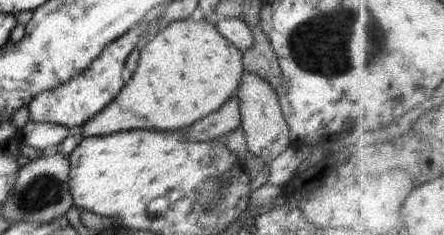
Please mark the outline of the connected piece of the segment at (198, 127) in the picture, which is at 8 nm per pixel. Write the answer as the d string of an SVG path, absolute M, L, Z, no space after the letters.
M231 98L219 112L199 120L189 128L183 129L185 139L195 141L210 141L227 133L233 133L240 128L241 116L239 112L239 99Z

